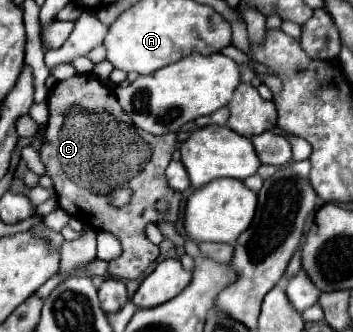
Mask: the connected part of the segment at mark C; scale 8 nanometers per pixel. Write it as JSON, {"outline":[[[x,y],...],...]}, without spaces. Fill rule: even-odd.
{"outline":[[[80,74],[80,76],[74,76],[72,80],[58,82],[50,90],[48,106],[50,106],[50,122],[46,126],[44,142],[40,148],[40,160],[44,162],[46,174],[50,176],[52,184],[54,184],[60,208],[66,210],[70,216],[74,216],[76,220],[80,220],[84,226],[110,232],[120,240],[122,254],[108,262],[108,274],[112,278],[118,278],[118,280],[140,278],[144,274],[144,270],[158,258],[156,244],[152,244],[144,234],[146,224],[156,224],[158,220],[176,222],[176,218],[178,218],[180,194],[174,192],[166,184],[166,176],[164,176],[164,170],[166,170],[168,162],[172,160],[172,152],[176,150],[176,134],[154,136],[154,134],[148,134],[148,132],[136,128],[134,122],[130,122],[130,116],[122,112],[114,90],[108,88],[106,84],[102,84],[92,74]],[[118,188],[132,190],[132,198],[124,208],[110,204],[112,194]],[[158,200],[168,202],[168,212],[164,216],[160,216],[160,212],[156,210]]]}

